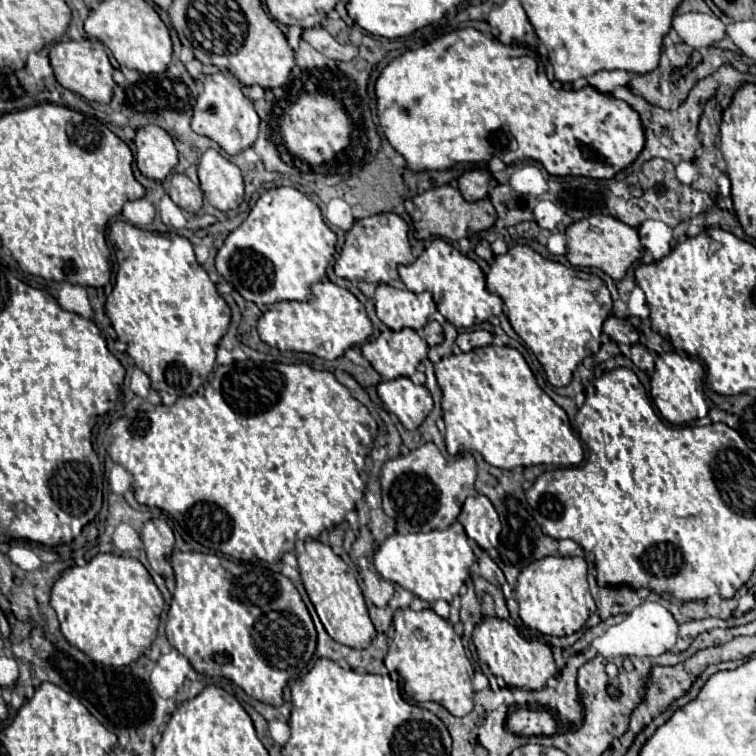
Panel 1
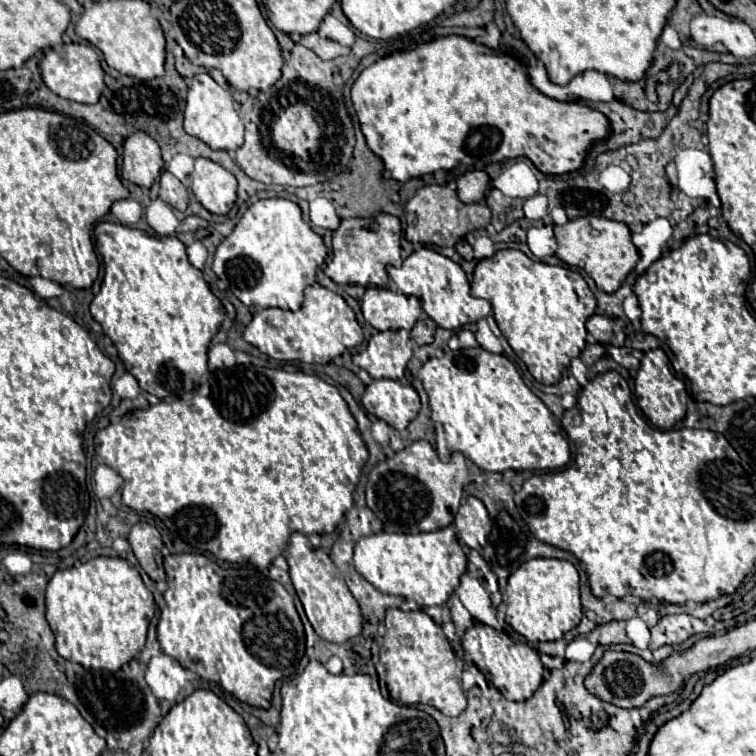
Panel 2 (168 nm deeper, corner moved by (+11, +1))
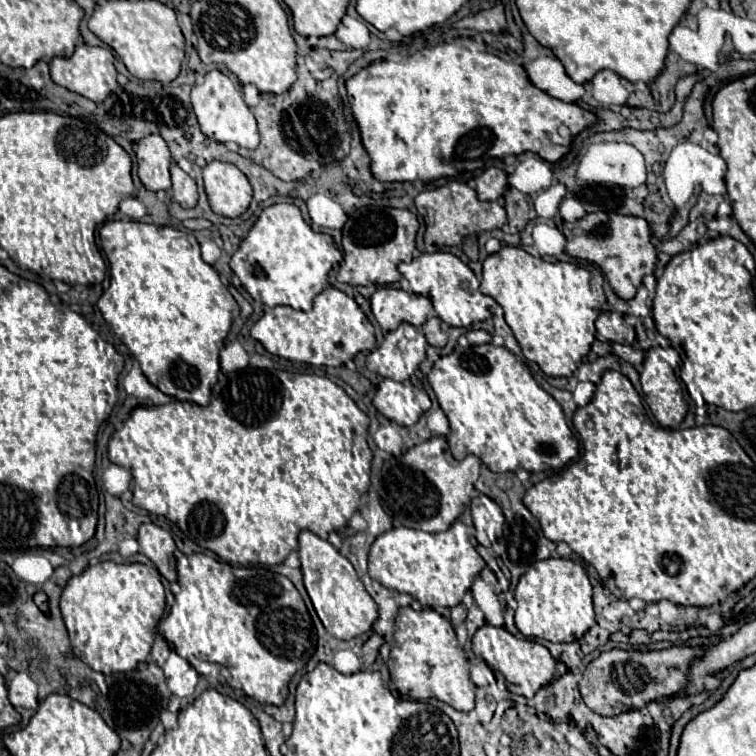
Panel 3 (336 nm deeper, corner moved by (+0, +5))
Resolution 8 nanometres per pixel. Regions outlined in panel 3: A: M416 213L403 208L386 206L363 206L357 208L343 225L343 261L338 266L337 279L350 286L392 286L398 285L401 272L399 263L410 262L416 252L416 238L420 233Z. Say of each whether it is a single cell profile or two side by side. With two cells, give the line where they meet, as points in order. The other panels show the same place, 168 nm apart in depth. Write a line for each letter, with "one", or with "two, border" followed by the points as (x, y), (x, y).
A: one

